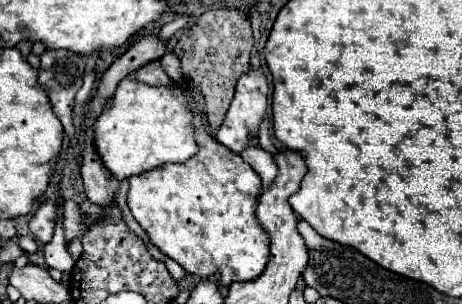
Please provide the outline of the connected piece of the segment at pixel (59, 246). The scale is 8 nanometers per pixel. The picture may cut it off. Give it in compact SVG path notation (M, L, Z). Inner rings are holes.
M63 211L57 215L57 227L55 227L53 241L43 247L43 253L45 253L45 265L47 265L47 267L59 269L61 273L65 273L65 271L71 271L71 269L73 269L75 261L73 261L73 257L69 255L69 251L65 249L63 231L61 231L61 221L63 221Z

